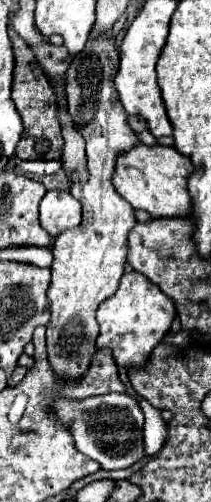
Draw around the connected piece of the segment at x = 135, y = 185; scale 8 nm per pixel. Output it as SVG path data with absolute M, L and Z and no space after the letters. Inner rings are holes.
M137 144L135 148L117 158L113 184L115 190L135 210L145 210L153 218L181 218L191 216L191 196L187 190L187 178L191 176L191 172L191 160L177 152L173 146Z

